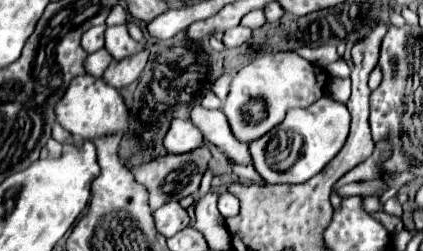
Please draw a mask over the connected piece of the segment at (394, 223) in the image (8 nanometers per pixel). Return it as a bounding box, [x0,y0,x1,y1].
[372,214,404,232]

